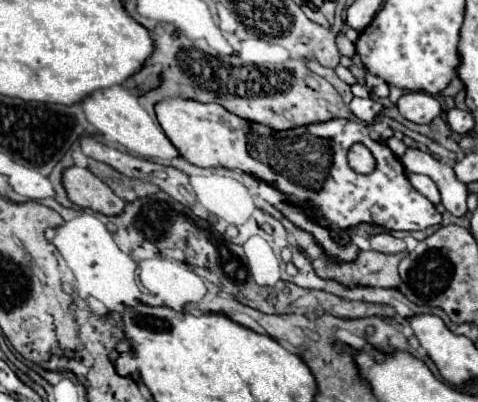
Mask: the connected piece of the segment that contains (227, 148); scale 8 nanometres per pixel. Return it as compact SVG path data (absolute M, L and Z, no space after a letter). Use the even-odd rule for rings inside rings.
M180 97L160 101L156 105L156 117L164 133L168 135L168 139L174 143L174 147L180 151L180 155L186 161L198 167L232 169L232 171L254 175L260 181L266 181L278 193L282 193L290 203L294 203L302 213L306 213L314 223L328 229L330 237L338 241L340 245L348 245L344 231L360 223L376 225L386 231L422 231L432 225L440 225L440 213L436 211L436 207L410 185L406 177L406 169L400 163L400 159L386 145L370 139L368 125L364 123L356 123L348 119L332 119L324 123L294 127L288 131L274 131L268 125L260 125L260 123L252 123L242 117L236 117L234 113L226 111L224 107L216 103L184 101ZM354 143L362 143L370 149L372 157L376 159L376 169L372 173L362 175L362 173L356 173L348 165L346 155Z

